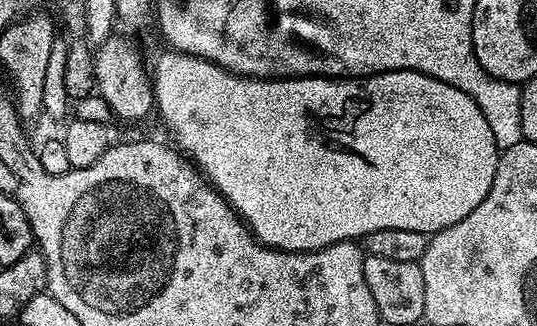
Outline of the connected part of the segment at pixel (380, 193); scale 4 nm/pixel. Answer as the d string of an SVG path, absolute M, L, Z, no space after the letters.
M170 49L167 52L152 67L157 114L162 114L163 121L170 126L173 142L197 164L210 186L230 202L254 238L267 247L275 247L278 251L315 251L333 243L365 240L366 235L376 233L376 229L412 229L429 236L440 229L448 229L448 225L456 225L456 221L464 221L464 217L488 197L490 179L496 177L498 168L498 140L490 137L490 125L482 122L480 109L473 101L460 93L460 89L436 77L419 71L381 71L378 75L365 77L252 79L239 77L212 61L186 55L183 51Z

